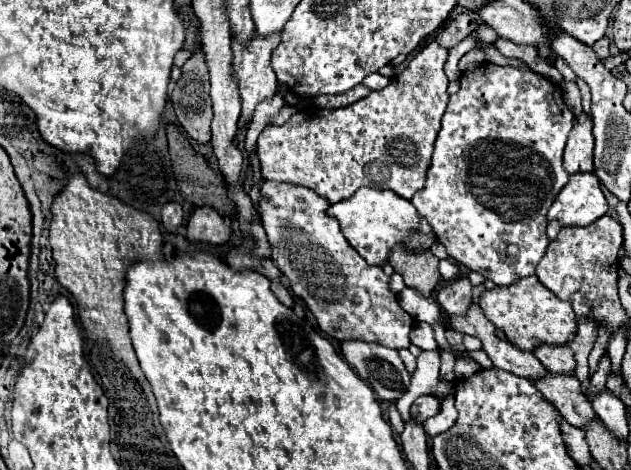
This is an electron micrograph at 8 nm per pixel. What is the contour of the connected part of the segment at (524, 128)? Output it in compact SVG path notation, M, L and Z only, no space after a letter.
M482 63L476 69L462 73L462 77L460 77L460 89L458 89L458 93L450 95L450 103L448 103L446 113L442 117L442 127L440 127L438 137L436 137L432 163L430 163L430 169L428 169L428 175L426 175L426 185L410 199L412 205L418 209L418 213L432 227L432 231L436 235L436 241L444 245L444 249L448 251L448 255L454 261L458 261L460 265L468 267L470 271L482 273L486 279L494 281L496 285L512 285L512 283L516 283L522 277L534 275L534 269L536 269L538 261L544 257L546 247L548 247L546 213L548 213L552 201L556 199L556 195L560 193L560 189L566 185L566 181L570 177L566 173L566 169L562 167L562 153L564 153L566 135L568 135L572 123L574 123L574 115L572 115L572 111L562 101L562 89L558 85L550 83L546 77L536 75L530 69L500 67L500 65Z

